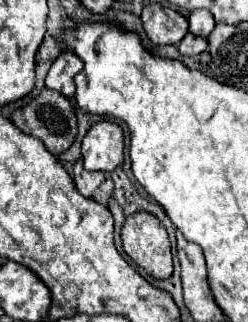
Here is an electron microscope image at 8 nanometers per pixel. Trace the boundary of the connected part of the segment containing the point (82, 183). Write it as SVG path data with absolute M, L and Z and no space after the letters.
M77 160L75 166L73 166L73 180L75 180L75 186L77 190L83 194L83 196L91 196L93 190L105 180L105 174L103 172L87 172L83 168L83 160Z

